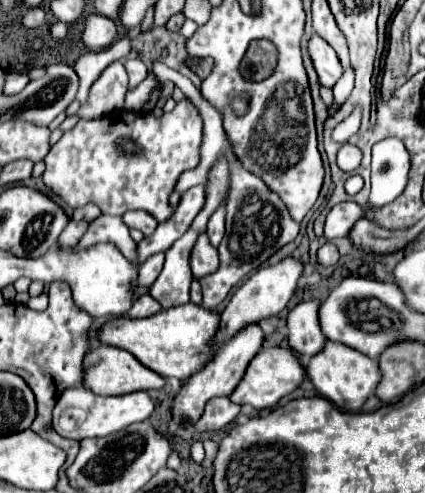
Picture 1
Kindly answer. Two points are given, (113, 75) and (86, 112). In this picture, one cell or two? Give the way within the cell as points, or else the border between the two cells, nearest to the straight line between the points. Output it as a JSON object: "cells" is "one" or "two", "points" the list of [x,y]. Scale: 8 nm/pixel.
{"cells":"one","points":[[100,96]]}

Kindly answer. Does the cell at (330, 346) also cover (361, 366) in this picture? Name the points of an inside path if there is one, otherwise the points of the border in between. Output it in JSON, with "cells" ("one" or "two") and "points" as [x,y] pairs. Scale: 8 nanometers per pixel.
{"cells":"one","points":[[349,355]]}

